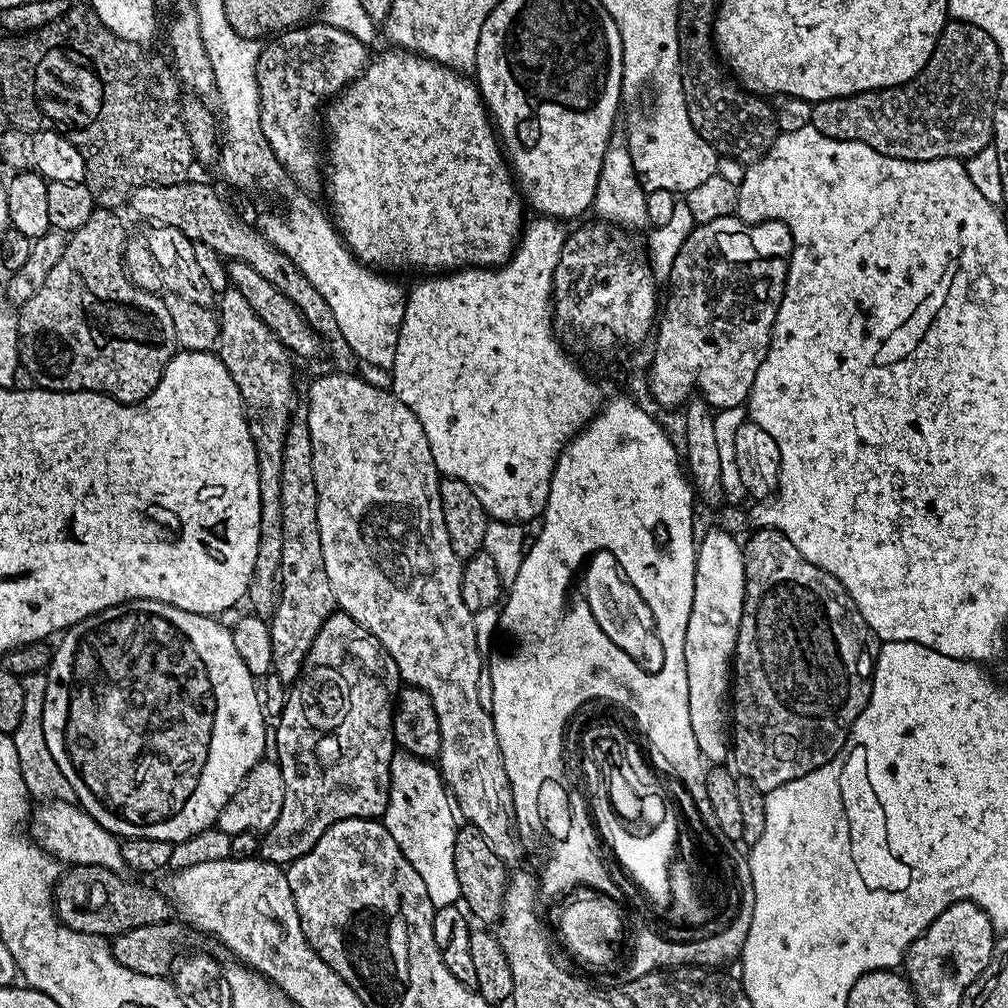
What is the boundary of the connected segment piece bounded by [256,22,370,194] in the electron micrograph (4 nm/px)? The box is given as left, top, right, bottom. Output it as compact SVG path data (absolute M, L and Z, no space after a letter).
M323 22L312 23L279 33L261 47L256 63L262 134L266 134L266 142L272 147L272 153L279 158L292 183L305 194L316 194L322 188L322 128L316 125L316 119L319 116L321 119L326 102L339 96L356 77L363 74L365 66L370 62L369 45L354 38L354 34L346 34L346 30Z

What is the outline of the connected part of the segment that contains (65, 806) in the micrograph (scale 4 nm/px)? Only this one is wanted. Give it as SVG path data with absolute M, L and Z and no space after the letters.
M49 800L36 807L30 812L31 839L36 841L36 845L43 852L56 857L61 865L85 864L106 867L119 873L125 871L120 840L113 833L106 831L90 813L66 800Z

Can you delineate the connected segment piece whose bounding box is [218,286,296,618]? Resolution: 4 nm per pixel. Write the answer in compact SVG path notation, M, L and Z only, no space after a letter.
M229 286L225 292L219 293L218 319L220 321L220 339L218 341L218 355L226 370L230 370L230 378L234 378L234 386L238 386L240 397L244 403L244 416L248 420L248 428L252 432L252 440L257 449L263 450L260 462L261 473L272 475L272 480L261 478L258 482L258 494L260 495L260 533L258 534L258 558L254 558L254 574L248 583L247 603L252 603L251 611L257 616L271 617L276 610L278 599L278 577L280 575L280 563L282 562L282 482L276 478L280 475L280 463L282 462L282 448L284 446L284 433L288 431L288 425L293 419L292 395L296 392L296 380L292 377L292 363L294 357L288 351L286 345L278 342L278 338L254 314L250 302L238 294L238 290Z

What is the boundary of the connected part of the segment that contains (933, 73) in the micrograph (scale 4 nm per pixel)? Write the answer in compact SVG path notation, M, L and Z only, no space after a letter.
M949 19L944 25L944 33L934 46L934 54L922 66L914 78L904 84L889 88L875 88L869 92L855 92L853 96L839 96L829 100L817 100L812 104L810 127L818 130L826 138L835 140L857 140L878 154L899 160L951 160L967 161L968 157L978 154L978 150L992 143L992 115L998 94L1000 76L1006 70L999 57L994 39L985 30L970 22Z

